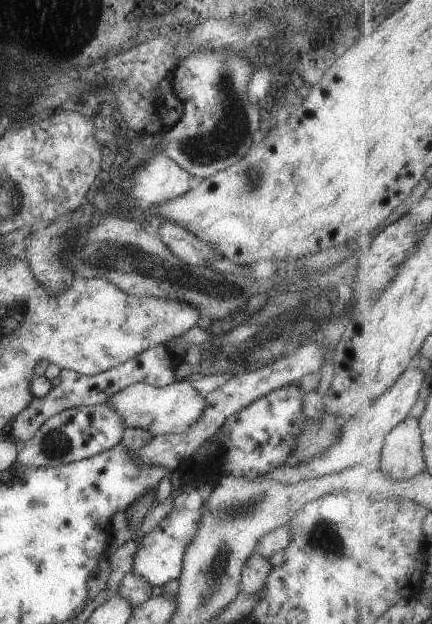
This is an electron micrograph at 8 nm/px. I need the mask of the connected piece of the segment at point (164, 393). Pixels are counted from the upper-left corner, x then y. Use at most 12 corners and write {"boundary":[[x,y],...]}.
{"boundary":[[185,378],[135,383],[107,404],[123,428],[185,432],[203,398]]}

